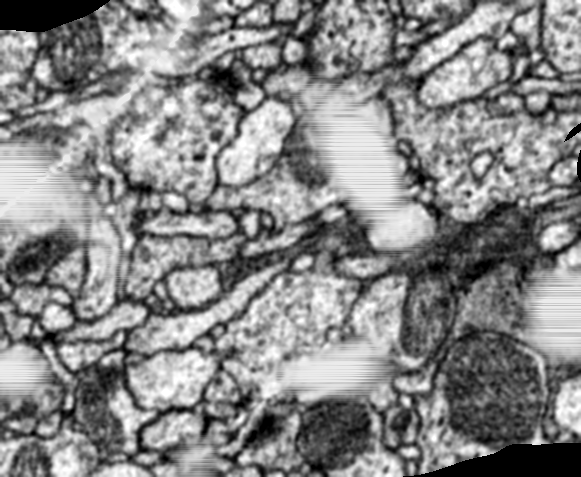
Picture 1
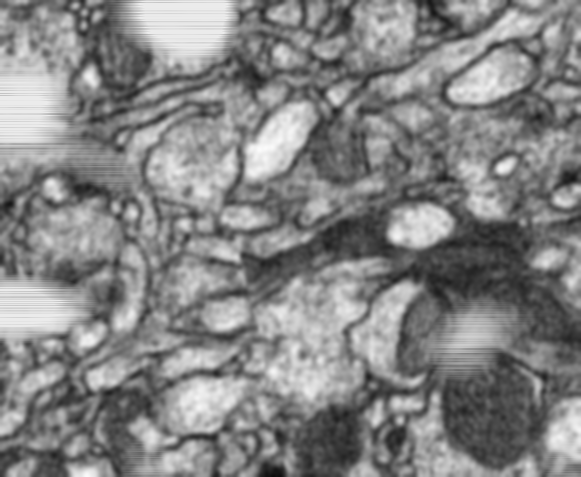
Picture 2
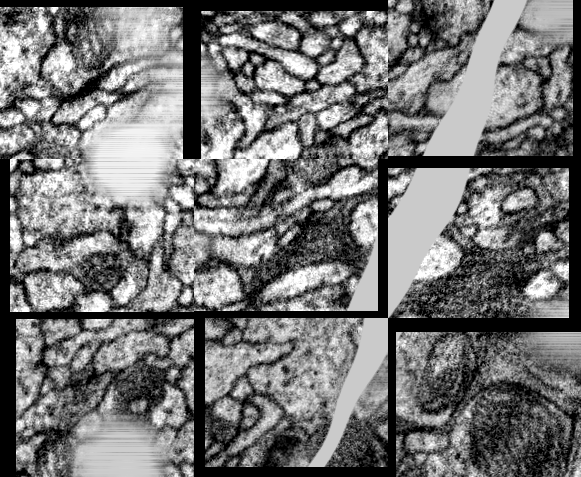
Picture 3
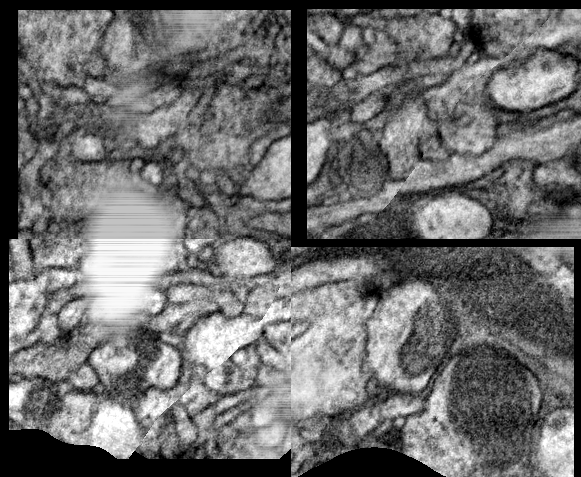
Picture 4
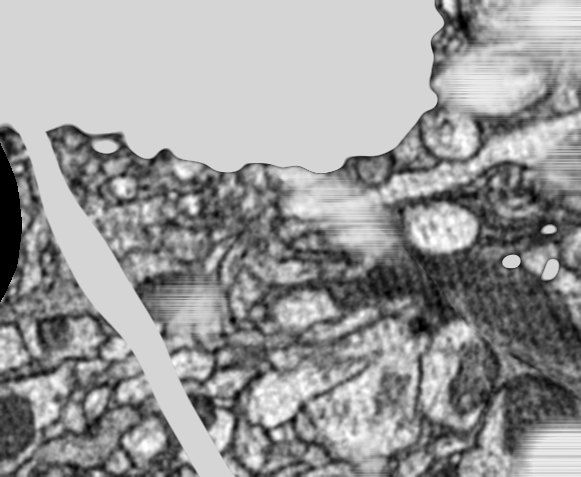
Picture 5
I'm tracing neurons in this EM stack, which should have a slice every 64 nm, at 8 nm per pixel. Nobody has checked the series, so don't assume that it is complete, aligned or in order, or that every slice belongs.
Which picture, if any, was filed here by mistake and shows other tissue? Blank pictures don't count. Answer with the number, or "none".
none

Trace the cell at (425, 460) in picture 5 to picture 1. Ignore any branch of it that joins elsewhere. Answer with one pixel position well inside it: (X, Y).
(383, 396)

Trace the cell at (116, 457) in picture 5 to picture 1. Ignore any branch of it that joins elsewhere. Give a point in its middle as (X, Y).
(49, 426)

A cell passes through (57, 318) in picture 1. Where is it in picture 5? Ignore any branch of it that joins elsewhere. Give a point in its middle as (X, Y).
(119, 347)

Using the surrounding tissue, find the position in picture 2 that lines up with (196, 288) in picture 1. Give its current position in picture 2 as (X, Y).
(222, 315)

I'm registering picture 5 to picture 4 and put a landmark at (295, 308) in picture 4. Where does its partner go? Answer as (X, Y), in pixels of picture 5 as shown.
(354, 346)

